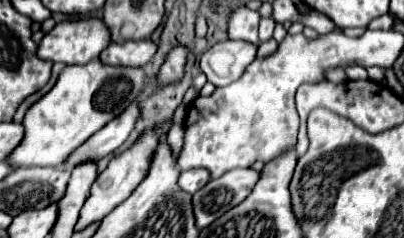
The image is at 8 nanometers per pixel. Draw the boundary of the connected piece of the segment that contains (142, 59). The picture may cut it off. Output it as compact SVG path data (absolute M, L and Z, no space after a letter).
M151 39L143 41L123 41L123 43L111 43L103 53L101 61L107 65L121 65L121 67L143 67L147 65L153 55L157 53L157 45Z

